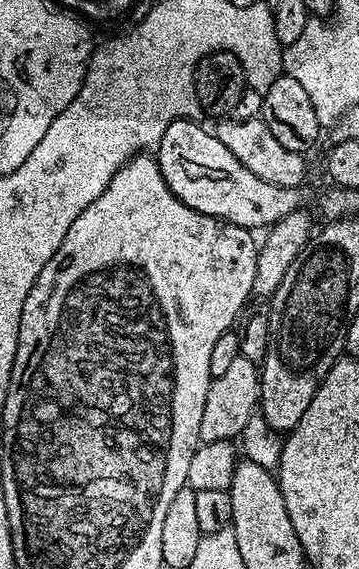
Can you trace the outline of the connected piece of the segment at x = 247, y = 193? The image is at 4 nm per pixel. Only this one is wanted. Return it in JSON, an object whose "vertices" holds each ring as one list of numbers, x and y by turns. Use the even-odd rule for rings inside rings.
{"vertices":[[175,119,166,129,158,148,158,162,162,169,162,177,166,185,190,209,203,215,220,219,223,223,233,223,249,229,267,229,273,223,282,221,282,217,290,217,290,213,301,210,305,206,303,190,300,187,283,187,270,185,270,181,262,181,255,173,250,173,222,141,211,130,199,127,199,122,191,119]]}

